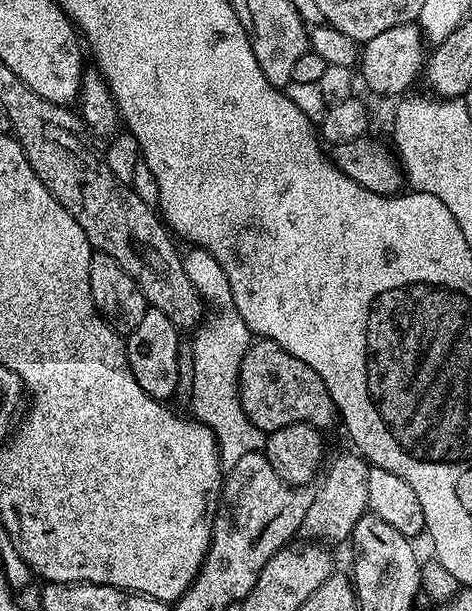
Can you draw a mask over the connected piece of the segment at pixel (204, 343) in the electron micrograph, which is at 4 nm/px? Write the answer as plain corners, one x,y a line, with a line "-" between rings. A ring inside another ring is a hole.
190,247
187,250
182,258
184,275
188,275
192,287
196,287
203,302
209,308
210,305
214,308
211,313
209,310
205,314
202,324
197,326
192,337
195,370
190,409
197,420
203,421
214,432
222,464
229,467
239,462
244,455
265,450
266,447
267,434
250,422
238,394
240,363
244,363
244,355
250,349
252,334
232,303
232,287
221,263
203,249

